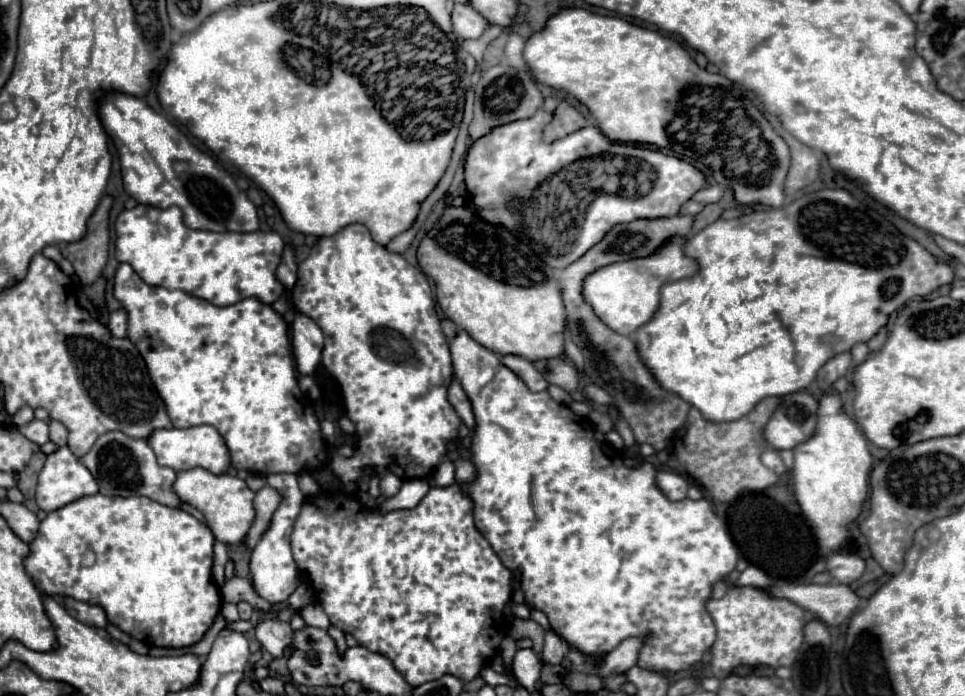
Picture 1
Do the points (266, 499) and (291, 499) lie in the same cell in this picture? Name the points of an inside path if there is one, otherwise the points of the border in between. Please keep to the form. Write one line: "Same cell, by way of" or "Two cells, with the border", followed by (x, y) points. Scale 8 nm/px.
Two cells, with the border (251, 551), (256, 547), (262, 534), (268, 529), (272, 514), (282, 501), (282, 496), (280, 496), (278, 490), (267, 485)

